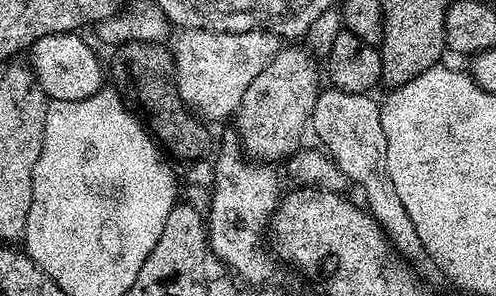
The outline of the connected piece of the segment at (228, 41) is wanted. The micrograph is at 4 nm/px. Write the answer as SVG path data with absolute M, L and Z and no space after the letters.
M188 27L178 34L179 40L173 43L177 89L183 102L207 121L230 120L234 116L241 97L245 97L245 89L273 61L281 46L280 36L268 31L229 33Z

